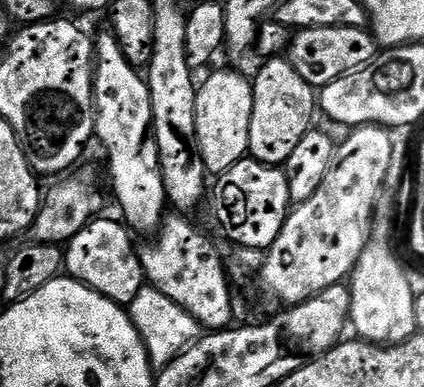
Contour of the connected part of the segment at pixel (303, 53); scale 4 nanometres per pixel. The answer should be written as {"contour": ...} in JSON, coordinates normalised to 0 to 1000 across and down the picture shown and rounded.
{"contour":[[[722,72],[691,85],[679,114],[679,163],[741,227],[752,227],[797,207],[830,181],[866,171],[892,137],[892,111],[866,75],[844,72]]]}

